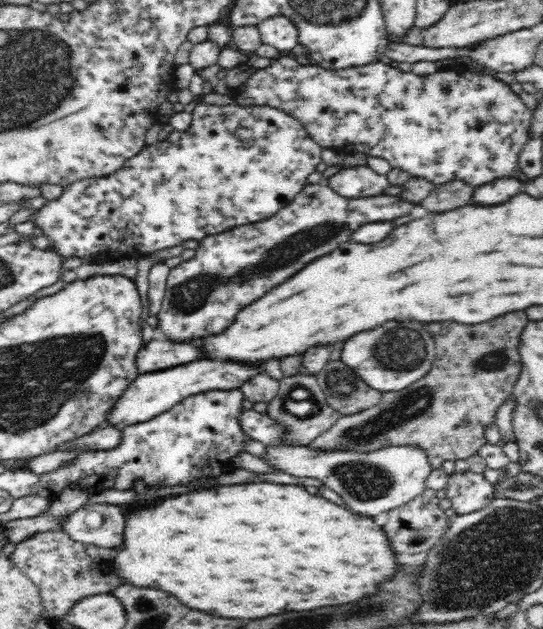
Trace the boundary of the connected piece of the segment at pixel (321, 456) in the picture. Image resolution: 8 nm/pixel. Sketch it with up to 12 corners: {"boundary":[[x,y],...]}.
{"boundary":[[266,447],[273,472],[316,478],[356,516],[426,489],[424,450]]}

